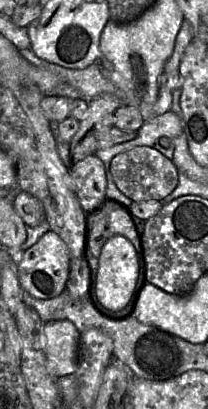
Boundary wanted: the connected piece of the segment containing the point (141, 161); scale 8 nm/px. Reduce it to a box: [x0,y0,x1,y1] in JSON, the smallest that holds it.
[110,146,178,202]

